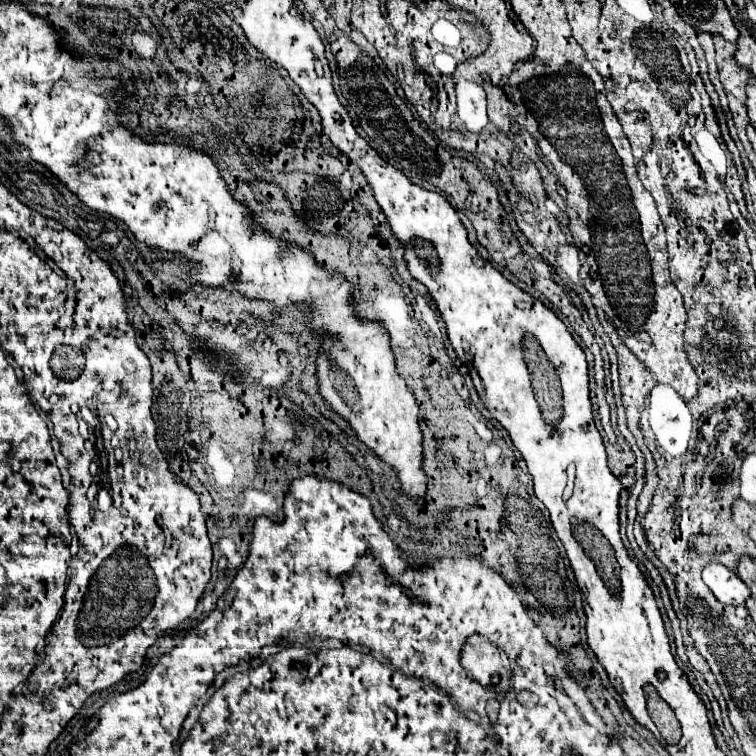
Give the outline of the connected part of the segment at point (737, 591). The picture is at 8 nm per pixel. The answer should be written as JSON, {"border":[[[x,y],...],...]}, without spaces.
{"border":[[[709,564],[703,570],[703,582],[709,586],[709,590],[715,594],[715,598],[721,604],[739,606],[749,598],[749,588],[745,582],[727,566],[723,564]]]}

